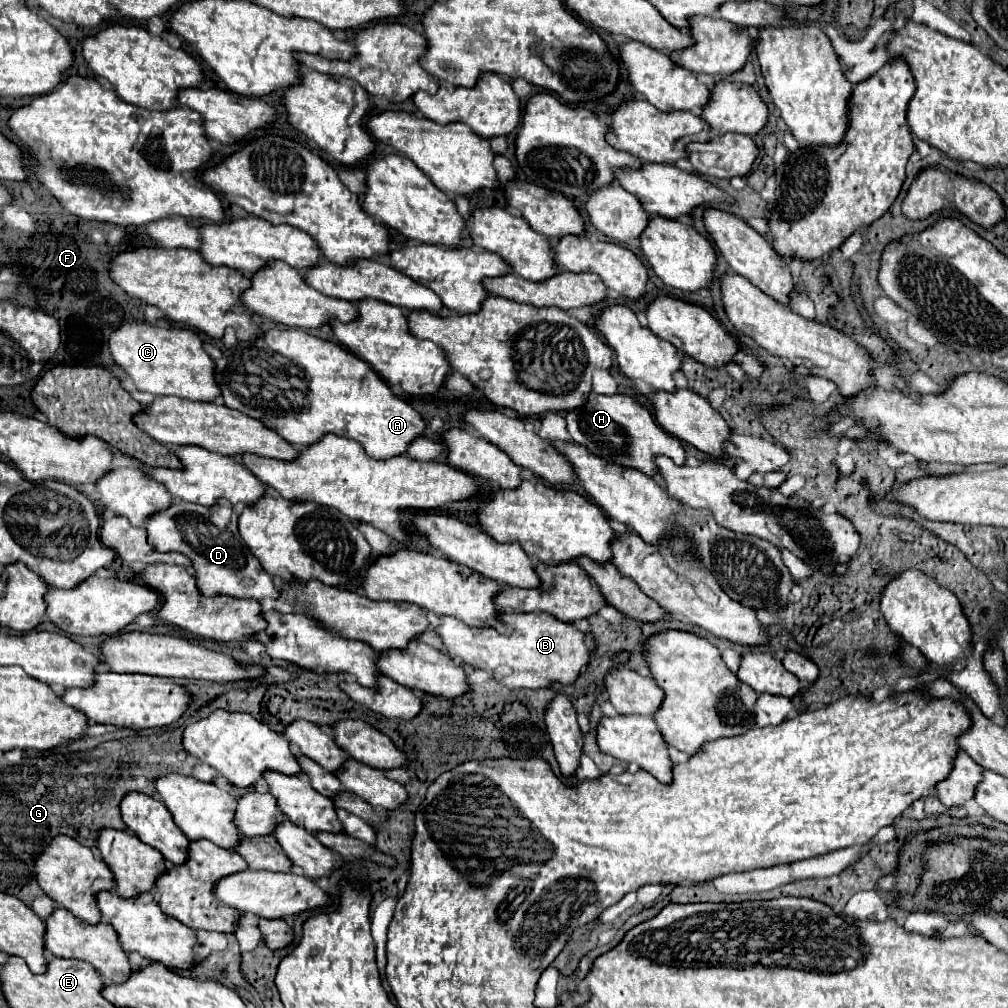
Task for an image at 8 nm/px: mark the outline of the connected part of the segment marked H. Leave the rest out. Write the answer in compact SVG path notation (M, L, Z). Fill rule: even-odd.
M590 393L584 407L572 409L566 413L566 423L568 423L568 433L572 435L574 443L584 445L592 455L596 455L596 457L606 455L602 459L612 461L620 467L638 469L650 477L654 477L658 473L656 463L654 463L654 457L658 457L658 455L666 455L678 465L684 465L684 461L686 461L682 443L676 437L672 437L670 433L666 433L654 421L652 413L630 395L616 393L616 395L606 397L606 395ZM616 449L624 449L624 451L618 455Z

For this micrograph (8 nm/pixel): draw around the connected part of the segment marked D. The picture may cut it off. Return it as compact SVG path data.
M176 501L164 513L156 513L152 519L148 519L146 523L148 541L158 551L176 551L186 555L194 563L196 579L200 583L202 593L206 595L224 593L256 601L262 601L266 597L278 599L280 591L274 585L274 577L262 569L256 557L252 557L238 529L236 531L230 529L230 517L232 517L232 507L228 503L224 505L218 503L216 507L208 509L196 503Z

